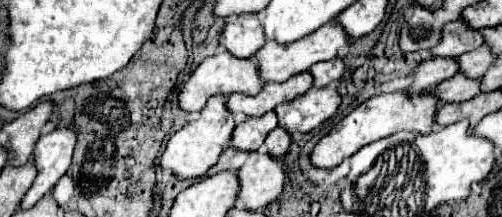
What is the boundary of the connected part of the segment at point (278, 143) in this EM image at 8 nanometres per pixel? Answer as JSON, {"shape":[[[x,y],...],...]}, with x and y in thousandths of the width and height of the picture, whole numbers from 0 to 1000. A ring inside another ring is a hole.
{"shape":[[[554,581],[554,590],[546,590],[546,599],[534,618],[534,636],[530,636],[526,664],[534,673],[538,710],[554,728],[554,719],[566,719],[566,710],[578,691],[582,627],[570,618],[570,599],[566,599],[562,581]]]}

